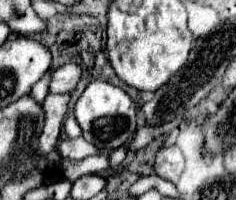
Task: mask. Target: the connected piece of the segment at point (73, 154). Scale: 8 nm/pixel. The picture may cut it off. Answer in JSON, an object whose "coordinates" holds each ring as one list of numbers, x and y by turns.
{"coordinates":[[74,138,74,140,64,140,60,142,58,146,58,152,62,158,68,158,68,160,82,160,90,154,110,154,112,150,100,150,92,144,88,144,84,138]]}

